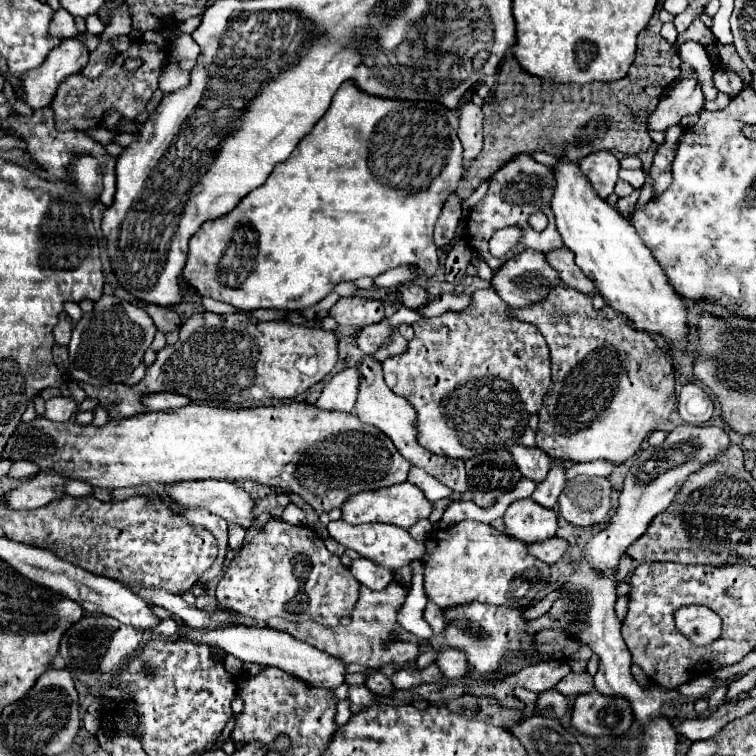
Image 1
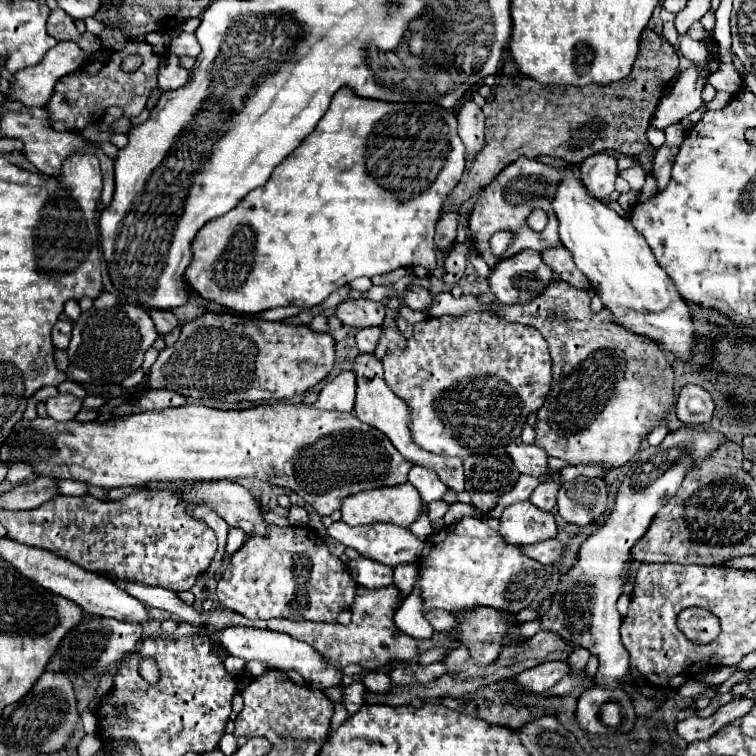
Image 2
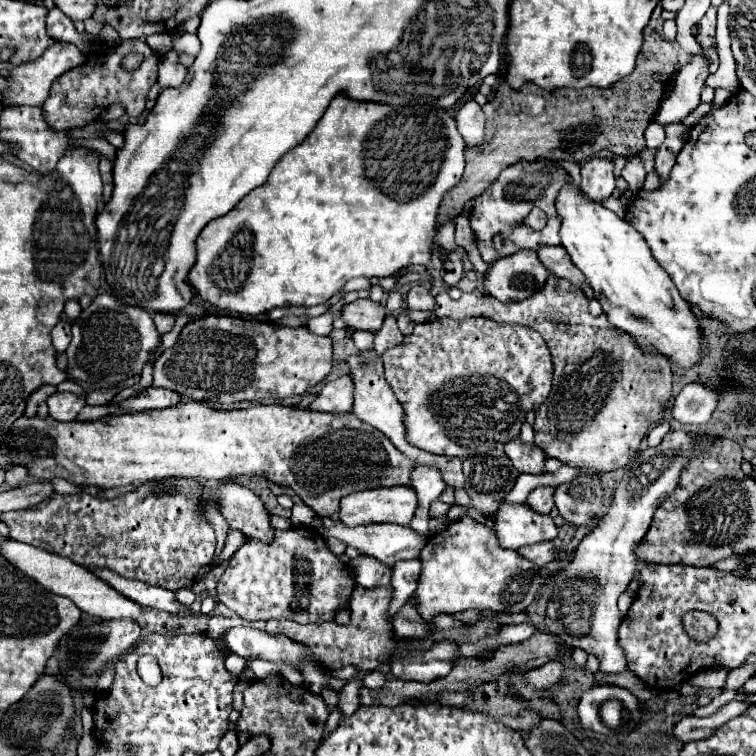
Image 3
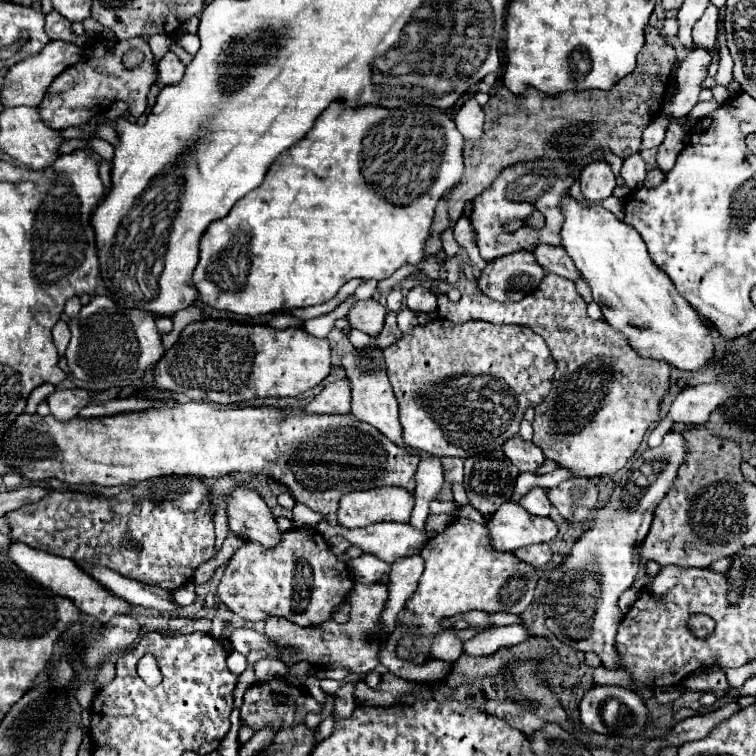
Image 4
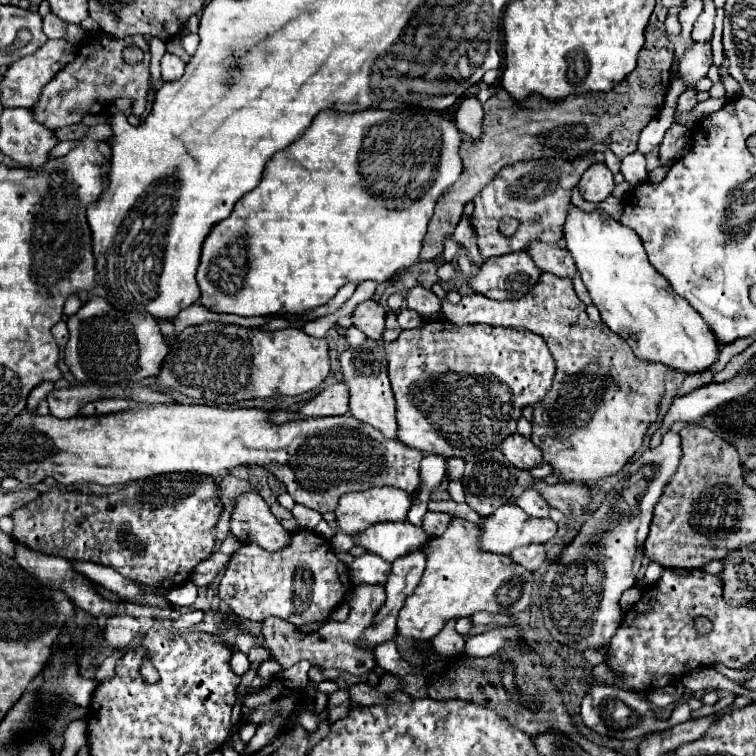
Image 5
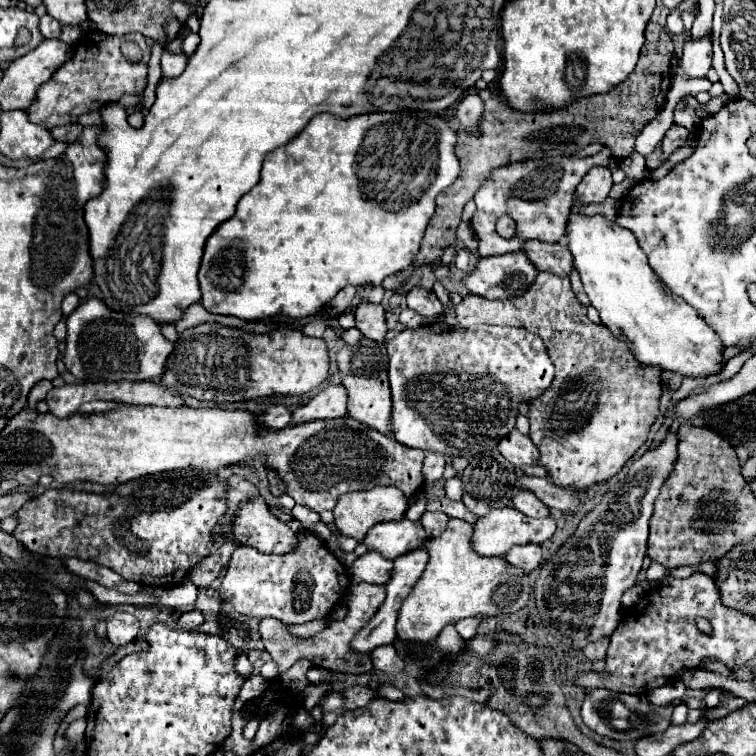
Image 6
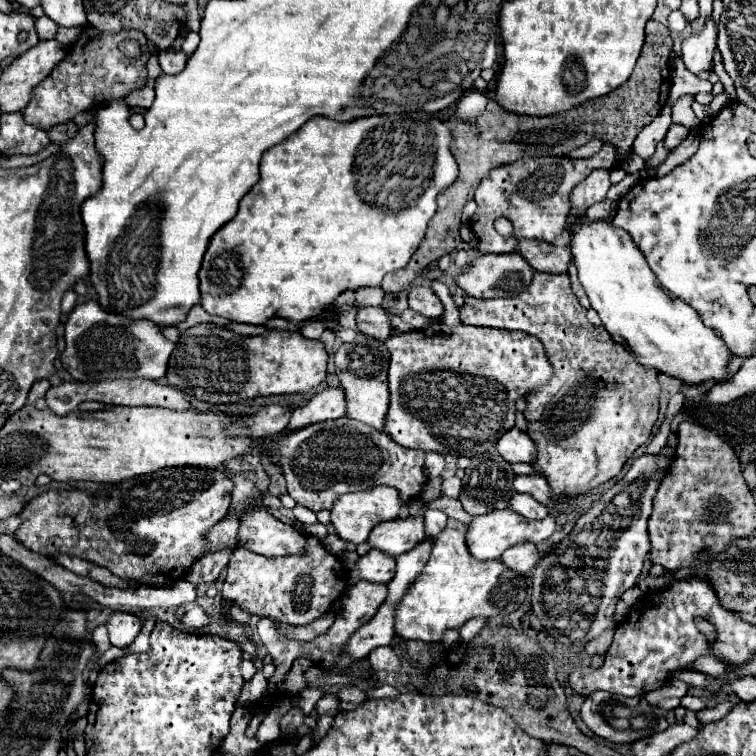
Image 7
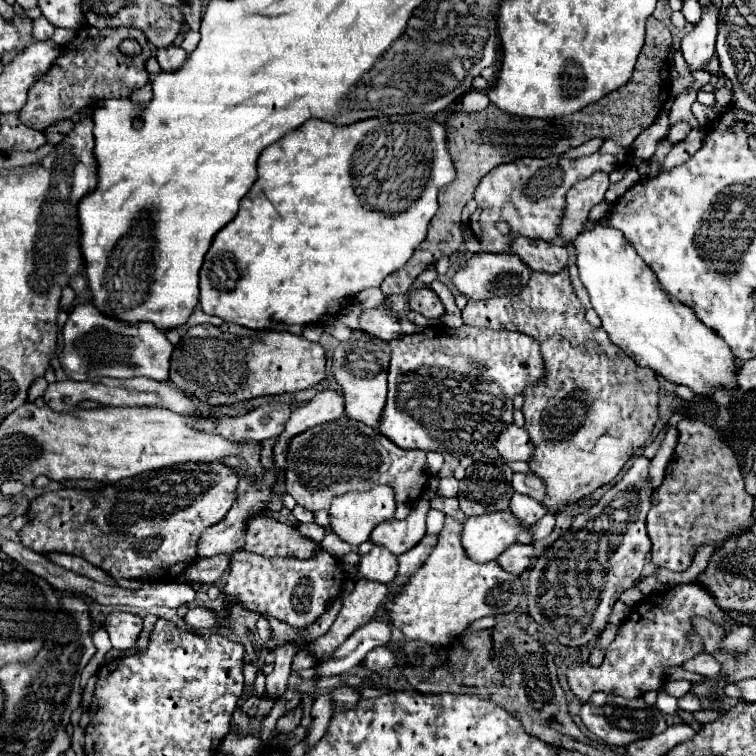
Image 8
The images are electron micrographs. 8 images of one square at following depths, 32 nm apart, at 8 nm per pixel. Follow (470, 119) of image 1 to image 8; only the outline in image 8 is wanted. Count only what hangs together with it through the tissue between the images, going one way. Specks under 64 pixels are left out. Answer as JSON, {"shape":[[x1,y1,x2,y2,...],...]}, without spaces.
{"shape":[[470,90,468,94,462,96,462,112,468,112,468,114,474,114,474,112,480,112,486,108,488,104,488,96,486,92,480,92,480,90]]}

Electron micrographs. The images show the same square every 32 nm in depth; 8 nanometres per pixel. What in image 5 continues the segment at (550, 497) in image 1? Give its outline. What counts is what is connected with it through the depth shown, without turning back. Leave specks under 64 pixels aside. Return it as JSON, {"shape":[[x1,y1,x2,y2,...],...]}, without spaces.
{"shape":[[534,488,522,492,522,496,516,498,516,504,518,504,524,512,528,512,528,516,534,516,534,518,546,518,548,512,550,512,548,502,546,502,544,496,540,496,540,492,536,492]]}

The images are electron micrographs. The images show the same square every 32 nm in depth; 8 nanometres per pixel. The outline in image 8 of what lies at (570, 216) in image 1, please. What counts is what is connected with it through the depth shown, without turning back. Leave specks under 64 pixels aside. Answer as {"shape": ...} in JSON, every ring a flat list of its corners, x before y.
{"shape":[[596,222,592,228,584,228,572,242,574,254,576,254,576,266,580,272,580,280,584,288,588,290,592,308,598,312,602,320,602,328,608,332,610,340,620,346,628,356,640,364,652,368,656,374,664,376,666,380,674,384,684,384,692,388,696,394,710,396,716,388,732,388,736,384,736,368,734,368,734,354,730,352,728,344,716,336,708,326,700,322,700,318,688,308,686,304,680,304,678,300,672,300,664,288,660,288,660,282,656,280,656,274,640,260,640,254,628,240,624,240,624,234,620,230,608,228,600,222]]}

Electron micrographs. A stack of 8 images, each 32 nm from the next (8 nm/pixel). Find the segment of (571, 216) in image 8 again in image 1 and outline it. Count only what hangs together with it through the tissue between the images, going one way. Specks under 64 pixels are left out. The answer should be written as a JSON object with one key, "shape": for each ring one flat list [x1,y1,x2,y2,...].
{"shape":[[594,152,592,156,584,156,584,160,580,160,580,168,600,198,608,198,614,192,620,160,612,152]]}

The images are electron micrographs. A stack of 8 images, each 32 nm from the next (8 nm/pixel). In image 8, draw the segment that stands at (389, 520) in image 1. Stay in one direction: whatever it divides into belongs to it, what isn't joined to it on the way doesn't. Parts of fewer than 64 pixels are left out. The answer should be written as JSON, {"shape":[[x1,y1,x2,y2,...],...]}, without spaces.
{"shape":[[374,486,372,490,366,492,350,492,350,494,342,494,336,496,332,500,332,506,328,510,330,514,330,526,334,530,334,534,338,534,344,542,348,544,356,544,360,546,362,542,368,540,370,532,384,520,392,520,396,512,396,498,392,488,388,486]]}

